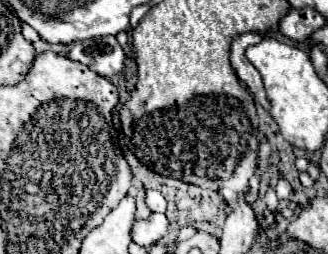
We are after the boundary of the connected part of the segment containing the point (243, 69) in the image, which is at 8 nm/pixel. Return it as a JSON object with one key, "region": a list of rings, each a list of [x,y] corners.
{"region":[[[241,34],[241,36],[237,36],[231,44],[231,66],[235,68],[239,80],[245,82],[247,88],[251,90],[251,94],[255,96],[255,102],[259,102],[265,110],[269,110],[271,102],[269,102],[267,92],[263,88],[261,76],[255,70],[255,66],[245,58],[245,48],[251,46],[251,44],[257,44],[259,40],[261,40],[259,34]]]}

